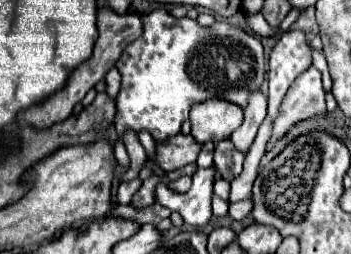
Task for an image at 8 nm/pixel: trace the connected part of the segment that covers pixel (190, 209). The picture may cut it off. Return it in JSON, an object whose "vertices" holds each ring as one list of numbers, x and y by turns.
{"vertices":[[215,165,207,169,197,169,193,175,193,185,187,193,173,193,169,191,167,183,159,183,155,189,157,203,169,207,171,211,179,211,187,225,203,227,211,219,211,197,213,185,217,179]]}

